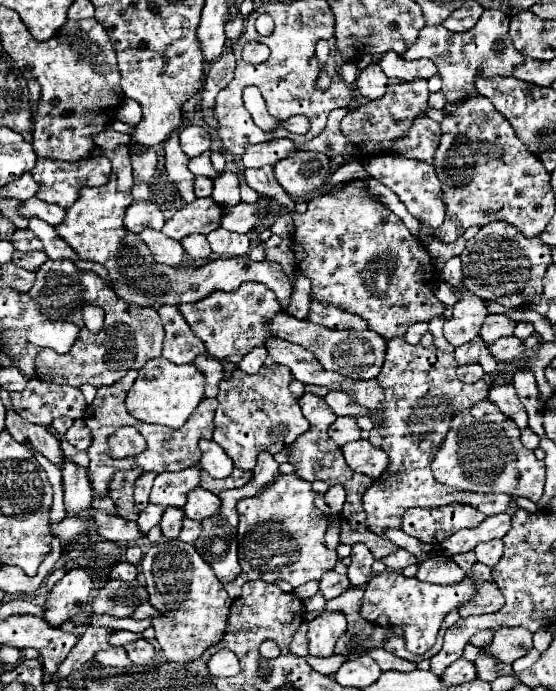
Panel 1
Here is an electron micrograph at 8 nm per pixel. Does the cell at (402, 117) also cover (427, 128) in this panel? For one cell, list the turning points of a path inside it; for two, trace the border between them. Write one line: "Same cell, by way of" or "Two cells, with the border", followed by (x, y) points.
Two cells, with the border (395, 155), (398, 152), (395, 141), (406, 137), (413, 121), (417, 117), (426, 114)

